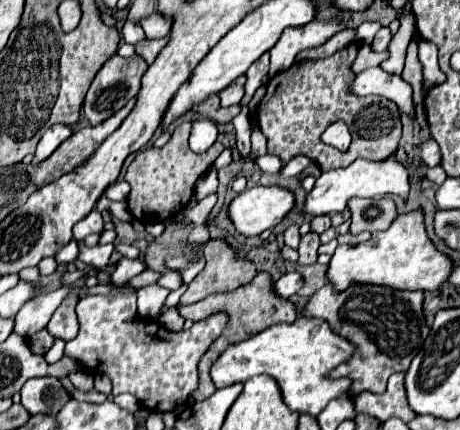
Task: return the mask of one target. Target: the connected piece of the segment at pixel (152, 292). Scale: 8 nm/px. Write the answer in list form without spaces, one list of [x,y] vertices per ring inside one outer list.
[[[147,285],[143,289],[139,289],[137,293],[137,307],[139,307],[139,315],[143,319],[155,319],[161,315],[163,311],[163,303],[167,299],[171,291],[167,287],[161,287],[161,285]]]

